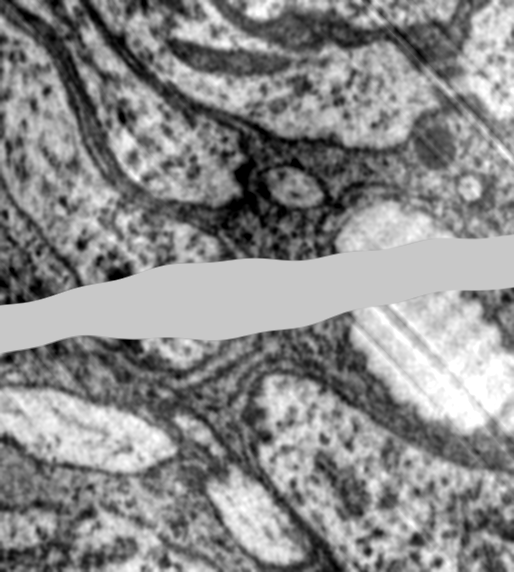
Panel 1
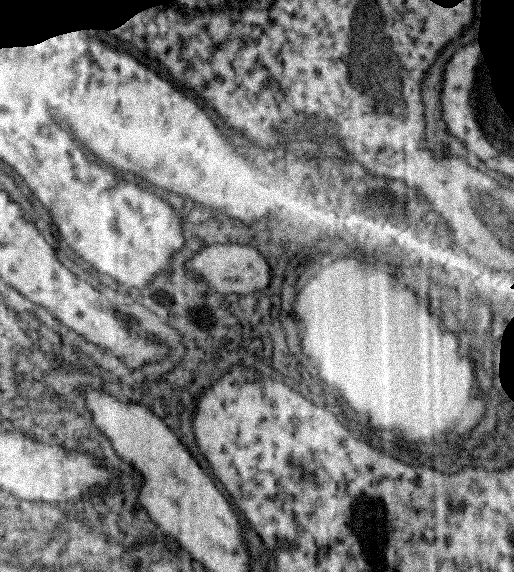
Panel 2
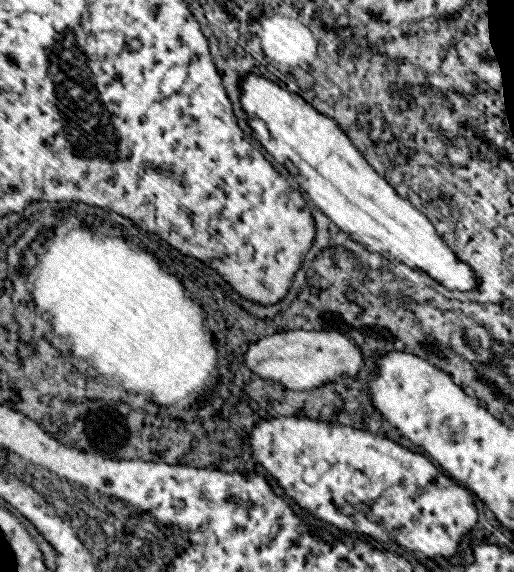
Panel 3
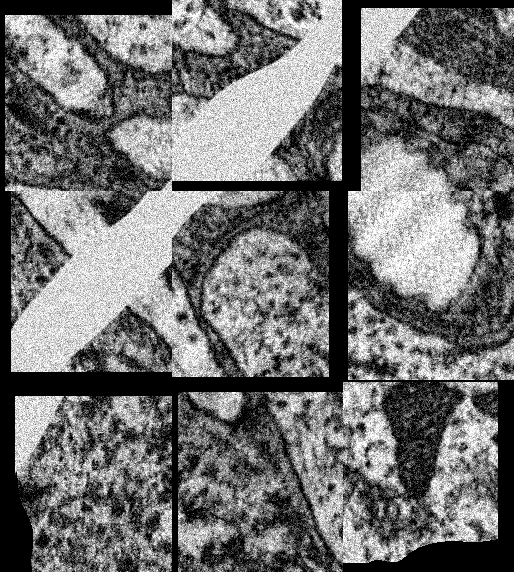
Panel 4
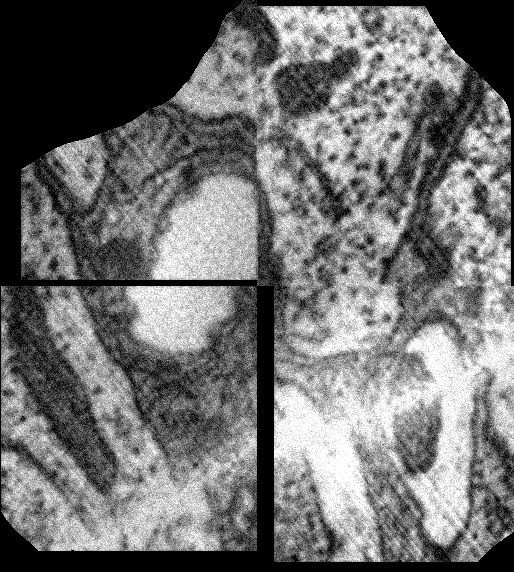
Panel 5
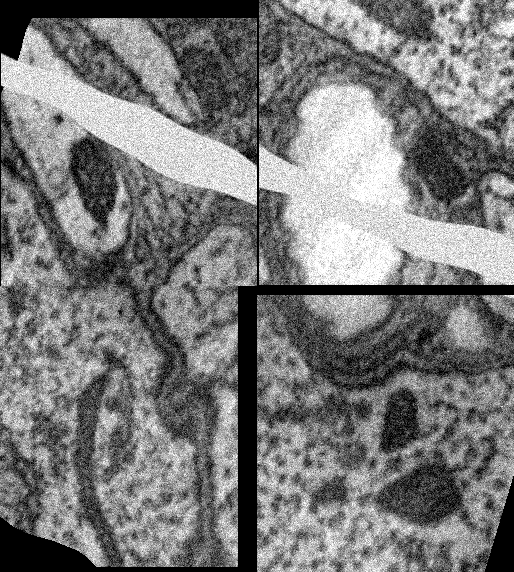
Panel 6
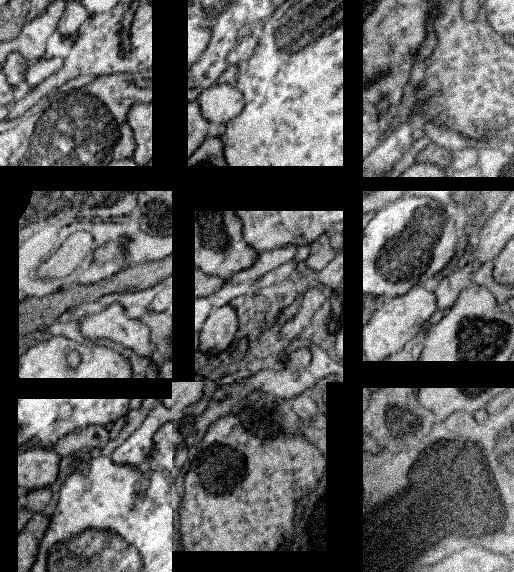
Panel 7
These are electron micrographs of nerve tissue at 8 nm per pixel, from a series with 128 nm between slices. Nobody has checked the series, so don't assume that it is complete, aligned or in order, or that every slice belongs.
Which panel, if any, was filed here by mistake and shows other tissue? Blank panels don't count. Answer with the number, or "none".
7

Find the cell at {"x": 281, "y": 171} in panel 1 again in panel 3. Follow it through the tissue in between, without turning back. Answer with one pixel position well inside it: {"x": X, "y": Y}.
{"x": 299, "y": 359}

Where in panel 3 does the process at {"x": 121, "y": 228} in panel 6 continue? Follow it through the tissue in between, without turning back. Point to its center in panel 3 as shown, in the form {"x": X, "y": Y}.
{"x": 358, "y": 200}

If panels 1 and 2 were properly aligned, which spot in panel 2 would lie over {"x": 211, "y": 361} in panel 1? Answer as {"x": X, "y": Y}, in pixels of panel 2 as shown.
{"x": 182, "y": 385}

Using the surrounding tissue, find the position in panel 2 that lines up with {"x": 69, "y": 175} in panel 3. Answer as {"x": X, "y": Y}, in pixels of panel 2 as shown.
{"x": 402, "y": 479}

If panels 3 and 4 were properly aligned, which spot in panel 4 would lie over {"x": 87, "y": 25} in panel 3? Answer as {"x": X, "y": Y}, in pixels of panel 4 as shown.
{"x": 395, "y": 510}

